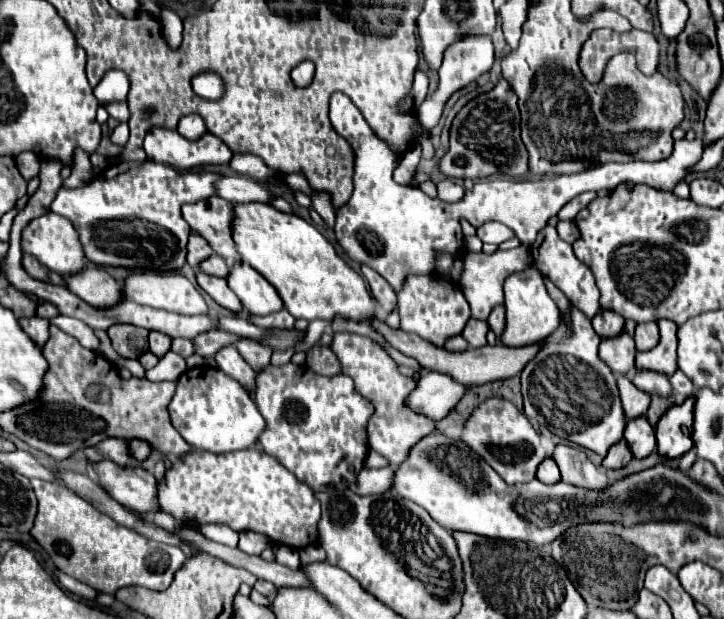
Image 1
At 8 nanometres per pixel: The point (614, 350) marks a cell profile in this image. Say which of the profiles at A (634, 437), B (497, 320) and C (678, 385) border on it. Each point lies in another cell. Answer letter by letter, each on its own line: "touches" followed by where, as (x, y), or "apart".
A: apart
B: apart
C: apart

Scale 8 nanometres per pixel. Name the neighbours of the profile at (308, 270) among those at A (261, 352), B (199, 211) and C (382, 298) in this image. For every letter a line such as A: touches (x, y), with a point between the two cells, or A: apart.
A: apart
B: touches (231, 233)
C: touches (369, 291)

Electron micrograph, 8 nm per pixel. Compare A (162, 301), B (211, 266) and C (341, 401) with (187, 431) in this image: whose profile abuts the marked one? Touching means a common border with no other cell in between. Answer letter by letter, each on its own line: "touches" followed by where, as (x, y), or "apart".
A: apart
B: apart
C: touches (262, 417)

